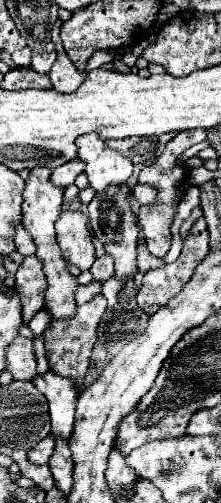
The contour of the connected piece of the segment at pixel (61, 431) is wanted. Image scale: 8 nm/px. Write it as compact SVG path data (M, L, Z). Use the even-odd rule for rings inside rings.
M53 372L43 376L35 376L33 384L41 390L49 404L51 416L51 432L63 440L69 440L73 434L73 420L75 420L75 404L79 396L79 388L73 384L71 378L61 378Z

